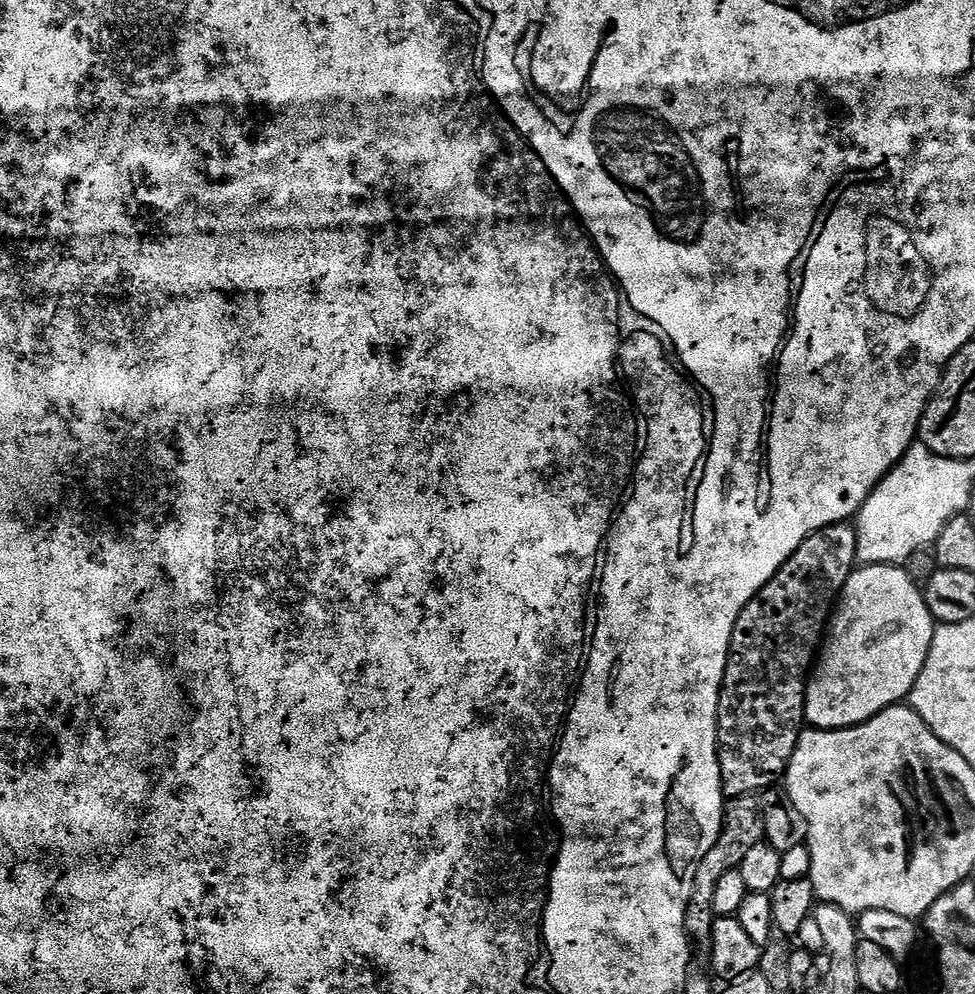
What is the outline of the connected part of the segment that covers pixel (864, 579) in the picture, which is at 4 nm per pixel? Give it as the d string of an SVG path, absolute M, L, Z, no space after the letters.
M894 564L857 567L840 592L809 675L804 703L805 721L814 728L849 728L907 701L918 674L922 674L936 630L937 625L926 606L923 591L908 577L903 567Z

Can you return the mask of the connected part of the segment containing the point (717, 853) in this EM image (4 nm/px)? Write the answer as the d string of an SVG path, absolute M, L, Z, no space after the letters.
M755 795L731 797L724 806L724 825L718 842L714 842L710 854L702 858L702 866L698 866L698 874L694 878L694 886L686 910L684 928L695 943L697 940L698 943L707 945L712 939L712 927L717 918L714 910L714 889L718 887L722 874L739 868L742 858L746 858L746 853L762 843L765 843L765 838L761 801Z

